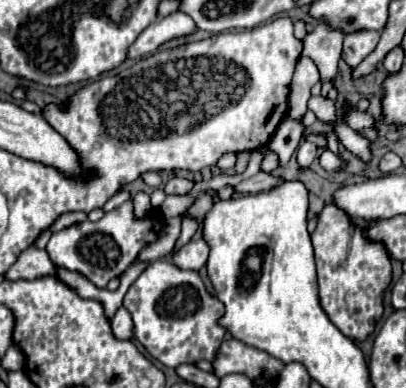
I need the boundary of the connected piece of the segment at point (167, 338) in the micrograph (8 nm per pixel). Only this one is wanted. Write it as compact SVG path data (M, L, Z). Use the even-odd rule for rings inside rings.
M167 259L153 261L139 279L129 287L123 307L131 313L133 335L149 351L149 355L167 367L183 363L195 365L201 359L215 361L227 329L219 325L223 303L207 291L197 271L183 271Z

